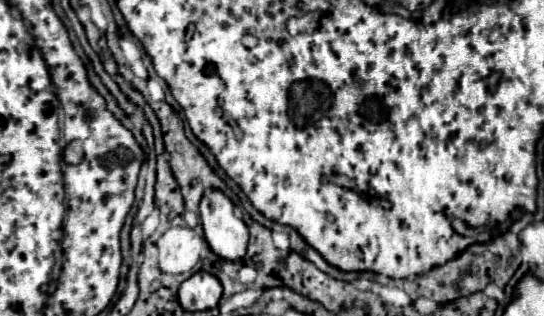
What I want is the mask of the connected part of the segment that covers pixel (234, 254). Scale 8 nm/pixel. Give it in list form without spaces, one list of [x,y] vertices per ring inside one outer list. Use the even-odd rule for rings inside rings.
[[[222,191],[204,193],[200,201],[200,223],[214,255],[230,261],[246,255],[248,227],[234,215],[234,205]]]

